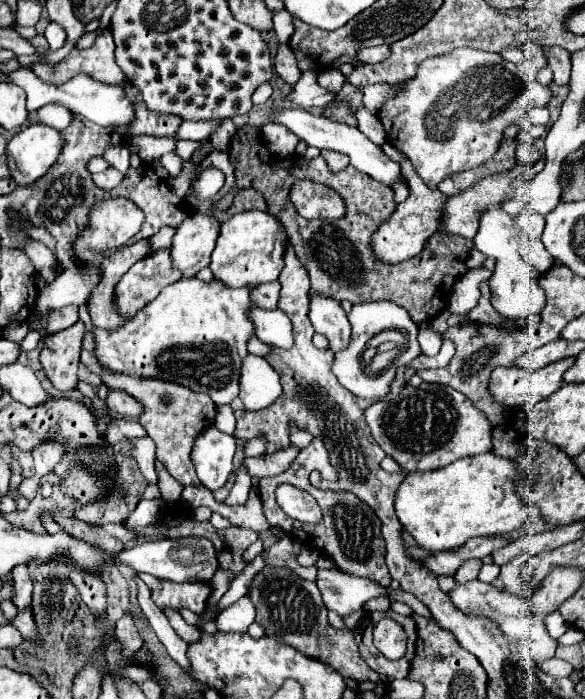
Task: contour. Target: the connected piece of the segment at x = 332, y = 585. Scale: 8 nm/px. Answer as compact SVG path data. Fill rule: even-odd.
M319 570L317 586L323 594L325 606L335 610L339 616L359 610L361 604L371 598L379 596L389 598L387 588L381 586L379 582L367 578L355 578L341 570Z

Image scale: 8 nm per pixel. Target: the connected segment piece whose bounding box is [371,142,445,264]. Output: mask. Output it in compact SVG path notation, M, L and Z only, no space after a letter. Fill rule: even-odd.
M383 144L381 146L385 150L385 154L391 158L391 160L397 160L399 166L401 166L401 174L407 178L409 182L409 188L411 188L411 194L409 198L397 206L397 210L391 214L391 218L387 218L379 228L377 232L373 234L371 238L371 250L375 254L375 258L379 262L387 262L387 264L399 264L403 260L409 260L413 256L417 256L425 242L431 238L431 234L435 234L437 230L437 224L439 224L439 212L441 212L441 206L443 206L443 198L445 194L441 194L439 190L431 190L427 188L421 178L415 174L415 168L411 166L409 158L403 156L399 150L395 150L391 144Z

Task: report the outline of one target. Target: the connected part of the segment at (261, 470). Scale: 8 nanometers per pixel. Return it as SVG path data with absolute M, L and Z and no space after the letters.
M289 446L281 452L273 452L273 454L263 454L263 456L257 456L257 458L245 458L243 464L249 472L249 476L277 476L281 474L283 470L287 470L291 466L291 462L295 460L297 456L297 448L295 446Z

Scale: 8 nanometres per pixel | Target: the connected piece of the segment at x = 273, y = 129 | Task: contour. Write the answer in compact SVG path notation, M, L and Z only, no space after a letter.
M267 122L263 128L263 138L271 150L271 154L275 156L293 156L295 154L295 146L299 142L299 138L295 138L295 134L291 134L291 130L285 130L285 126L275 126L275 122Z

